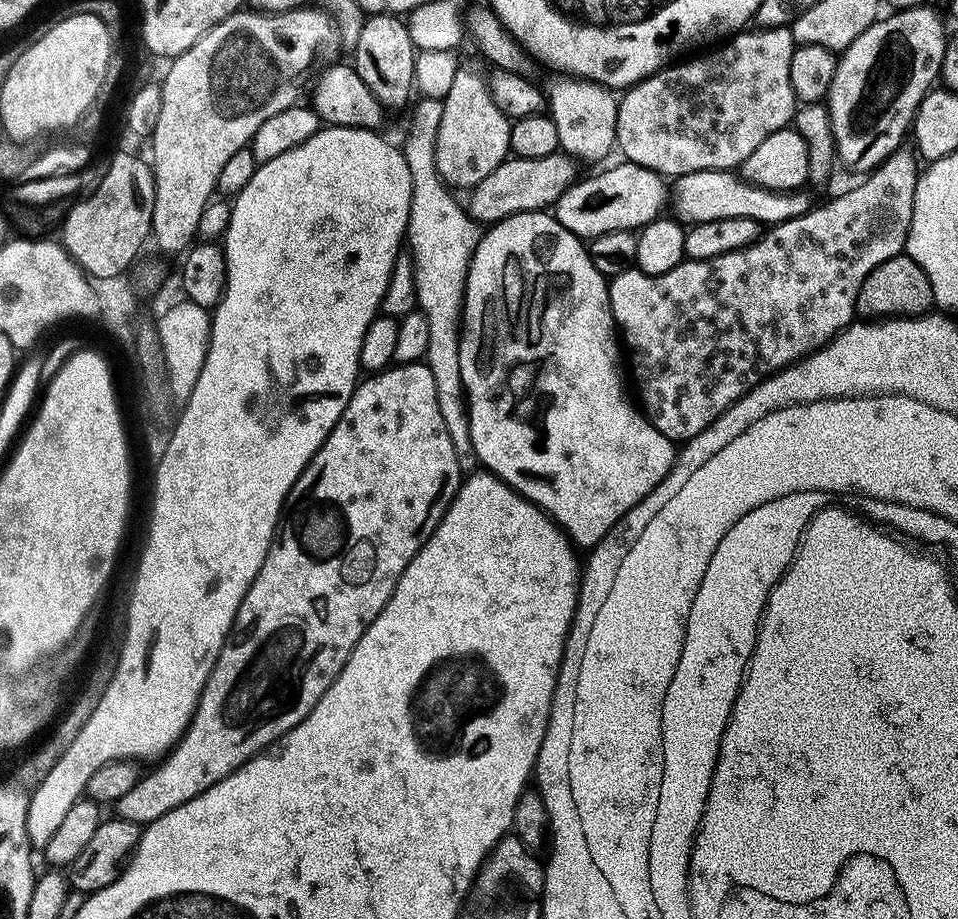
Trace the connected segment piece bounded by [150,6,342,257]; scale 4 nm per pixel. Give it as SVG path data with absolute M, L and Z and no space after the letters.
M305 6L302 8L292 8L289 12L262 12L259 10L241 10L232 13L222 22L218 22L210 29L202 38L198 38L198 42L194 42L194 46L190 46L190 50L186 50L182 55L175 57L171 61L172 64L168 68L168 73L162 79L162 111L158 113L158 122L154 126L150 137L152 143L152 156L150 155L150 163L152 165L152 173L154 174L154 182L156 183L156 201L154 202L154 214L152 215L152 231L151 239L156 239L156 244L168 256L179 257L188 251L197 239L197 228L199 226L199 218L202 212L206 210L209 201L213 199L217 191L222 169L225 168L226 162L230 162L230 158L234 158L234 154L238 154L238 150L249 147L255 136L255 131L262 126L268 118L279 114L288 107L294 107L301 103L300 95L309 91L310 85L313 83L314 77L323 72L325 68L332 67L341 59L342 45L340 43L340 35L332 22L332 17L324 11L323 7Z

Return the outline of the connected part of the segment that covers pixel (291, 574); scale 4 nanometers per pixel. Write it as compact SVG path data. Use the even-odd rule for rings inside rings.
M417 362L389 366L384 371L369 375L367 378L369 380L361 379L357 383L346 410L342 410L342 418L338 418L326 442L322 442L320 449L312 455L312 461L304 467L304 473L288 491L287 511L283 513L272 545L262 562L262 570L258 570L250 590L246 590L238 606L236 620L232 623L228 638L214 662L214 670L202 690L196 713L188 723L188 729L184 731L175 748L153 767L157 768L149 776L148 773L141 775L140 781L133 788L126 790L122 798L115 800L115 815L119 819L141 826L152 824L158 818L162 818L162 814L170 814L170 810L190 802L190 798L198 798L198 794L210 790L210 786L222 782L222 778L226 778L231 772L237 772L251 756L264 751L269 744L273 744L294 726L298 726L298 722L302 722L310 714L310 710L318 706L322 694L326 694L326 690L330 690L332 683L340 677L340 671L346 666L354 646L370 626L370 622L378 618L388 599L397 592L400 579L406 575L410 562L416 557L418 550L422 550L430 534L437 532L444 524L446 510L456 497L456 491L460 489L462 473L458 458L454 454L454 442L450 442L446 422L442 422L442 410L438 410L438 389L434 386L434 374L430 374L427 363Z

